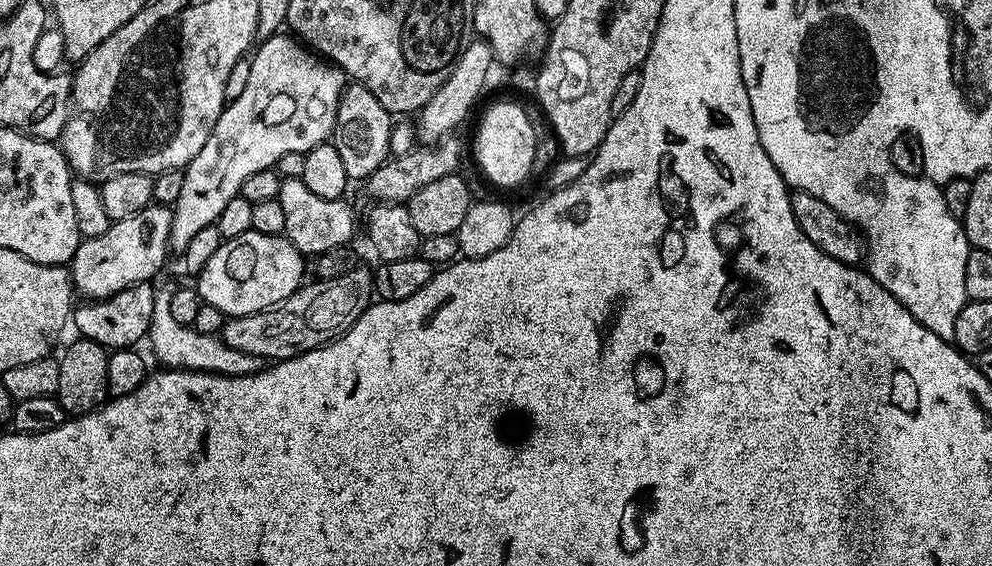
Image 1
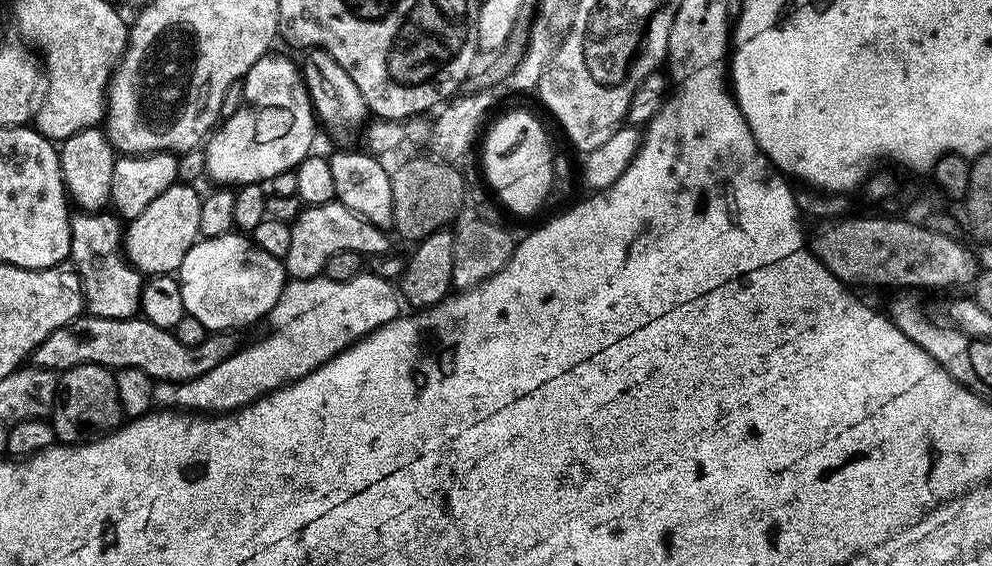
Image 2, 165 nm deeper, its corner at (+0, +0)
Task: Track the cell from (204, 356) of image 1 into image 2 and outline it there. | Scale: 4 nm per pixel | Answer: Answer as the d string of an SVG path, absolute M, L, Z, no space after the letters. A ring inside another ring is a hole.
M324 274L313 280L289 279L280 296L280 303L272 309L273 332L265 334L261 340L253 344L240 346L232 356L214 367L209 373L192 381L180 383L157 383L154 390L156 404L164 410L191 410L205 414L223 414L235 412L238 408L247 408L249 404L267 396L275 388L283 384L293 384L298 378L310 374L318 366L322 366L330 358L334 358L342 350L351 348L363 336L369 336L374 330L386 326L402 312L402 297L397 285L391 279L375 274L359 274L349 281L330 281Z

